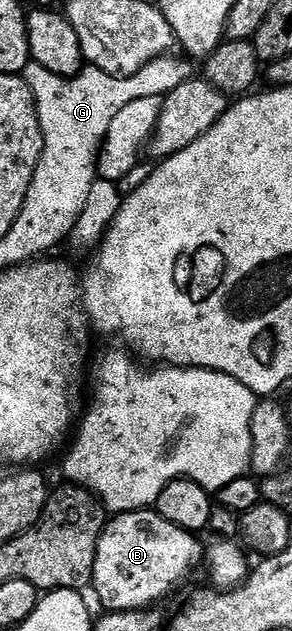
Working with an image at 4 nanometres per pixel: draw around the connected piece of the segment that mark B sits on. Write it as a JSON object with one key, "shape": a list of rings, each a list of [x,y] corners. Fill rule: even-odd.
{"shape":[[[150,508],[111,517],[96,548],[92,590],[110,612],[153,607],[173,586],[180,585],[189,576],[193,560],[203,559],[203,543],[194,538],[197,537],[191,531],[168,524],[164,516]]]}

